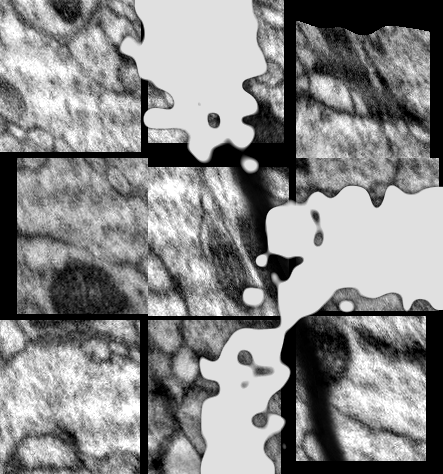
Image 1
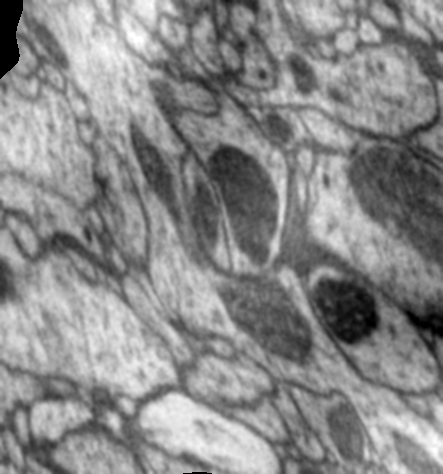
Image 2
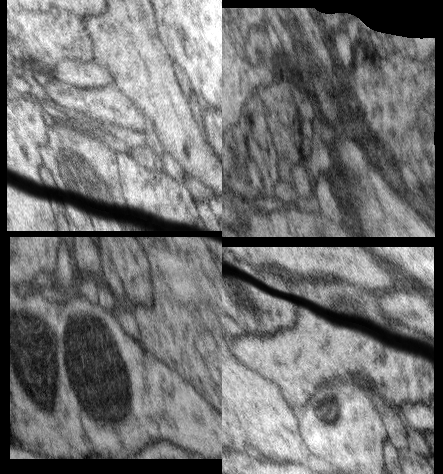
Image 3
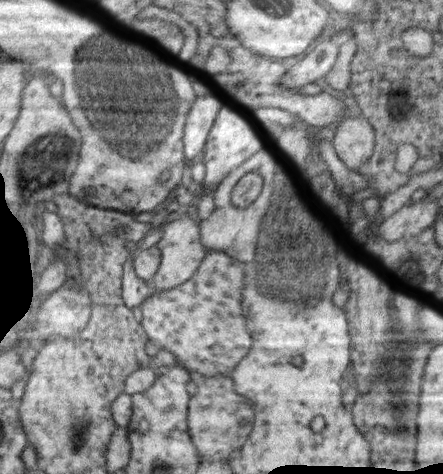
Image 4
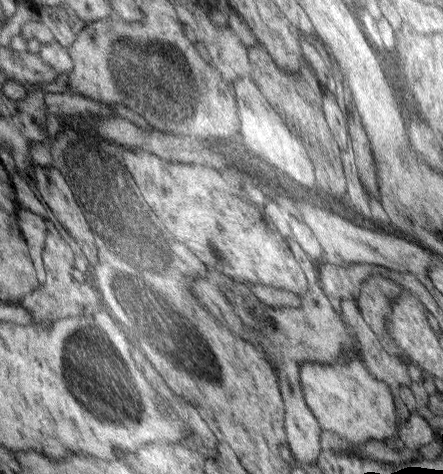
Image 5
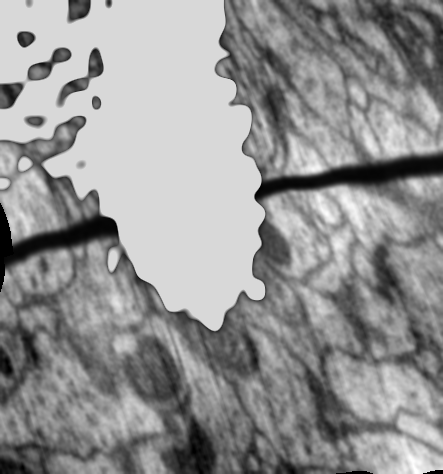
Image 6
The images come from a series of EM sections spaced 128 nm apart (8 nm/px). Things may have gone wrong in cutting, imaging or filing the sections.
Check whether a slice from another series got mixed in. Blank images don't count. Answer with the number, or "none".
4

